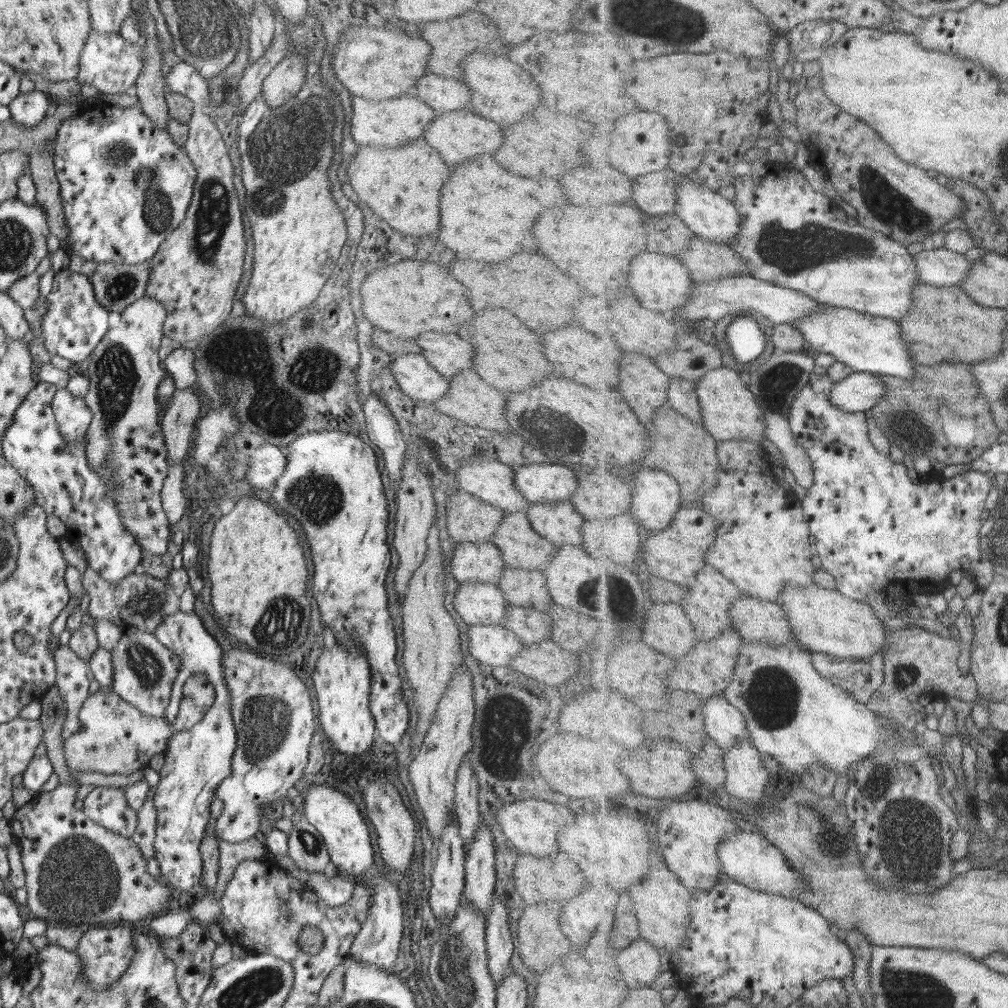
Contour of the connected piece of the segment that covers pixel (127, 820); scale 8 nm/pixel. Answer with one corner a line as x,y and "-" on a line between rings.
95,787
84,799
83,813
96,824
127,839
137,829
137,812
130,808
124,788

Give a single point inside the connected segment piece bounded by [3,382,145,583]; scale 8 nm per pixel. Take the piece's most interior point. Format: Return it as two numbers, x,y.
67,486

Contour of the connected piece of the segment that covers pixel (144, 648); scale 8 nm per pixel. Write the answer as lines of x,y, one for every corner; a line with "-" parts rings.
138,630
124,631
118,644
112,648
113,691
148,716
164,717
171,697
176,675
182,667
182,658
166,648
153,633

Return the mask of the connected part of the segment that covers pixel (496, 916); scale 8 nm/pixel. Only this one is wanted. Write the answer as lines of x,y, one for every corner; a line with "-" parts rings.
493,894
492,906
485,929
485,939
489,973
497,986
509,969
508,964
510,964
514,948
510,924
508,924
508,910
500,894

